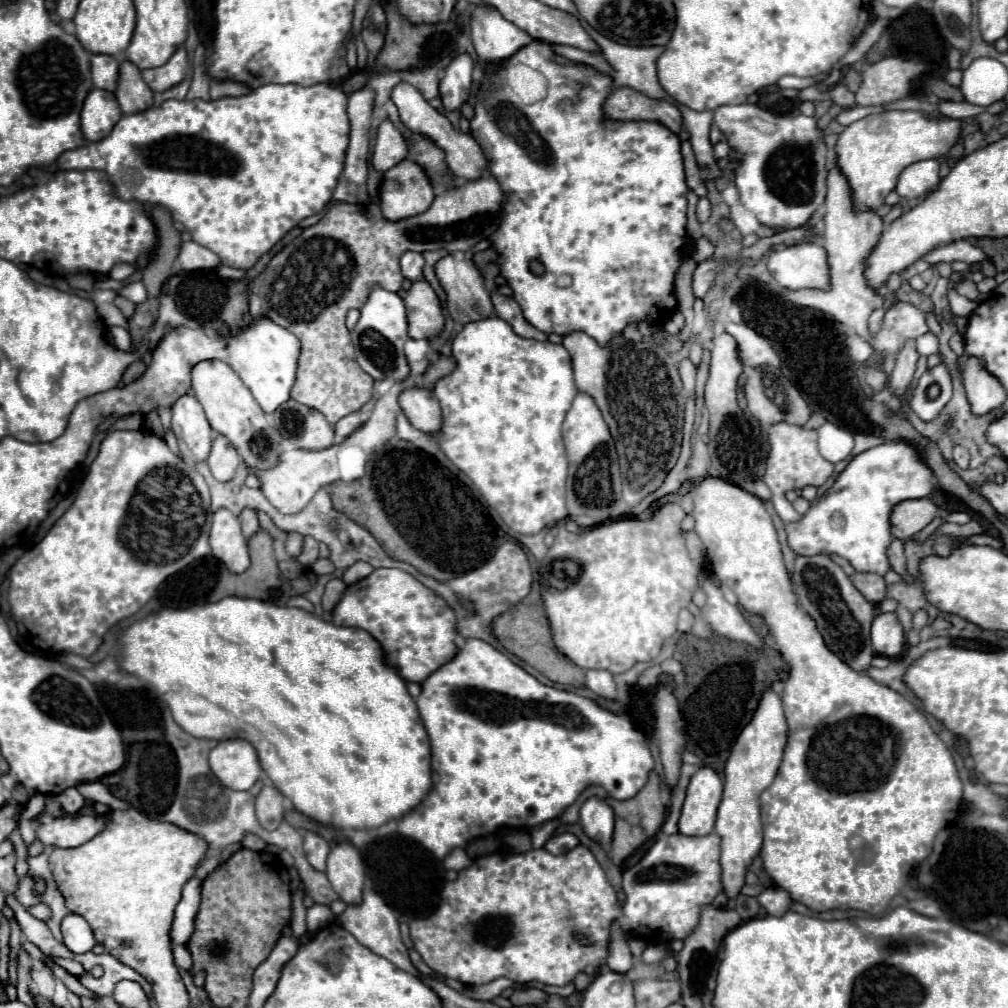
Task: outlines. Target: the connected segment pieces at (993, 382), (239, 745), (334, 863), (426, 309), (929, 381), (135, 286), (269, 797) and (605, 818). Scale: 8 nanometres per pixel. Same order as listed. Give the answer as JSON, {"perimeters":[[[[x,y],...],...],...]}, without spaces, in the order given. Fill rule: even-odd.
{"perimeters":[[[[979,358],[965,360],[963,384],[975,414],[987,414],[993,408],[999,408],[1007,398],[1003,384],[985,368]]],[[[243,738],[221,740],[209,754],[211,772],[233,790],[249,790],[261,776],[255,748]]],[[[339,844],[331,850],[327,878],[345,904],[361,904],[365,870],[359,852],[351,844]]],[[[417,280],[411,284],[405,296],[407,306],[407,318],[409,318],[409,336],[419,338],[431,338],[439,336],[443,330],[443,312],[441,302],[427,280]]],[[[937,364],[919,378],[919,384],[911,394],[909,406],[921,420],[931,422],[951,400],[951,394],[951,374],[945,364]]],[[[131,282],[131,284],[125,284],[121,290],[119,290],[119,296],[125,296],[127,300],[139,304],[147,298],[147,290],[143,286],[143,282]]],[[[263,786],[257,794],[257,820],[265,830],[275,830],[283,820],[283,794],[273,786]]],[[[589,798],[581,806],[579,824],[583,832],[601,846],[609,846],[613,838],[613,810],[599,798]]]]}

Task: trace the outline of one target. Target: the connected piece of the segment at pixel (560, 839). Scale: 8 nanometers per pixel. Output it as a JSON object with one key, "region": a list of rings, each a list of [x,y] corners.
{"region":[[[565,832],[565,834],[549,838],[543,848],[547,852],[551,852],[551,854],[565,854],[565,852],[573,850],[577,844],[579,844],[579,838],[575,834],[571,834],[571,832]]]}

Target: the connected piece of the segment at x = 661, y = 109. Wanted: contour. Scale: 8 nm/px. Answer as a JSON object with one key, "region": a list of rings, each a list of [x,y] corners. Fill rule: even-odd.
{"region":[[[613,88],[605,102],[605,114],[613,120],[651,120],[665,124],[671,132],[679,134],[683,120],[675,104],[667,100],[649,98],[633,88]]]}

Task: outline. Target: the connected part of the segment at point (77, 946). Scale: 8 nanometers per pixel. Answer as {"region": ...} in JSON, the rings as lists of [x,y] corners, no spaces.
{"region":[[[69,912],[61,920],[61,934],[63,934],[63,944],[75,954],[89,952],[95,946],[93,930],[87,924],[87,920],[83,916],[79,916],[79,914]]]}

